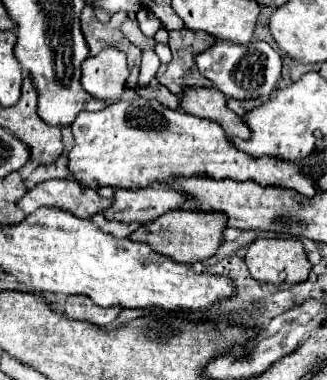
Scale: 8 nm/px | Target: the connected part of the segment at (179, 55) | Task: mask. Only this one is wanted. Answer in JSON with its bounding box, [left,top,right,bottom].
[157,29,215,95]

